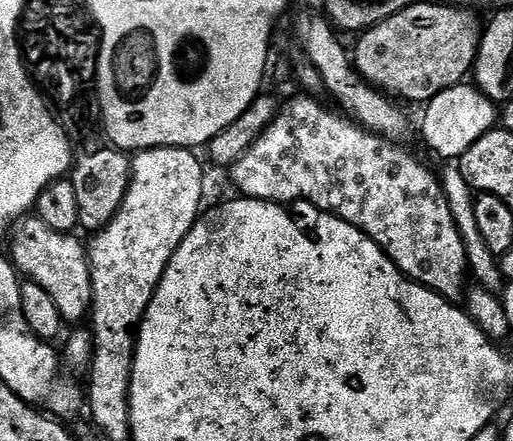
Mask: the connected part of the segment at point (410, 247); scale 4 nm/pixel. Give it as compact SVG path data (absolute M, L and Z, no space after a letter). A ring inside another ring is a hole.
M301 95L302 97L294 97L286 106L279 108L274 115L272 124L258 136L254 141L254 146L244 153L244 155L234 165L229 166L228 173L234 180L234 185L239 189L243 198L252 201L273 201L283 207L290 207L293 201L307 201L310 205L322 209L323 214L331 217L339 217L341 221L346 221L349 225L355 225L356 228L364 235L368 235L373 241L390 256L390 261L397 269L409 277L410 280L418 282L419 285L428 287L433 293L438 293L448 301L457 302L459 298L467 292L468 289L468 264L466 258L466 248L464 247L464 239L460 235L460 231L456 225L456 219L452 215L450 205L446 202L446 193L442 190L442 182L437 172L433 173L428 166L422 161L417 161L408 150L402 149L401 144L388 141L385 137L380 137L376 133L370 133L363 129L357 121L343 115L341 112L329 109L324 102L318 101L317 96Z

